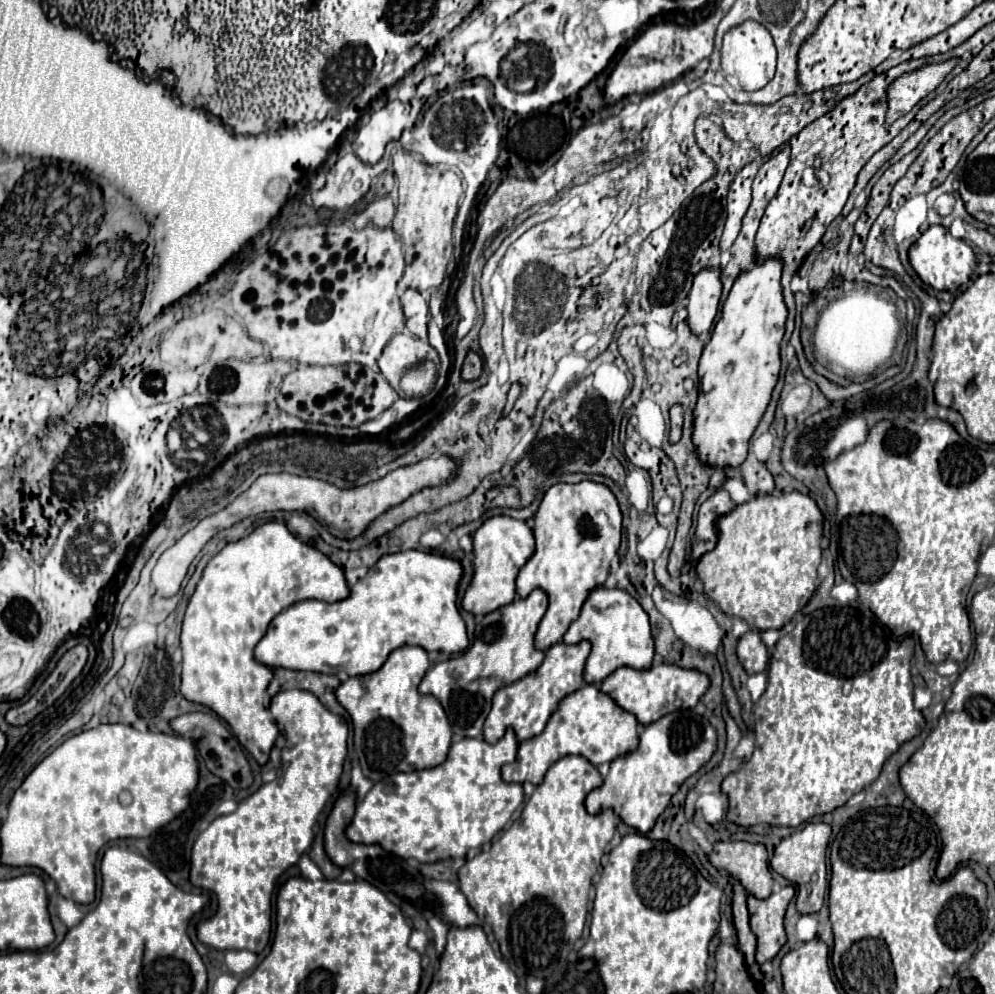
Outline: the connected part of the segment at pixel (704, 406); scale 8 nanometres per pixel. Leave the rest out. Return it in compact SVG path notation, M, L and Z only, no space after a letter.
M767 259L759 261L751 271L739 275L727 301L723 303L721 319L713 329L711 341L703 349L699 361L699 397L693 411L693 433L691 433L691 441L703 465L719 467L721 471L725 471L727 467L739 467L747 457L749 439L771 401L771 393L777 385L781 371L779 345L785 333L787 319L787 307L783 303L779 283L781 267L783 265L779 259Z

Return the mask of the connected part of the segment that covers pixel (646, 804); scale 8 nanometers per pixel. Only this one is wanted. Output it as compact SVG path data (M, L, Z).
M689 709L667 713L659 721L645 725L635 751L611 761L611 769L603 779L603 785L587 795L585 807L591 815L611 807L629 827L647 833L669 805L669 799L677 793L679 785L699 771L699 767L711 759L715 749L717 733L707 717Z

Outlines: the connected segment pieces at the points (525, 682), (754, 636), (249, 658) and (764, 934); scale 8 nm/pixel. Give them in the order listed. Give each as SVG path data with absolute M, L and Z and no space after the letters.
M579 641L577 645L567 643L555 643L545 651L543 663L529 675L525 675L519 681L513 681L511 685L501 687L493 697L493 707L487 715L485 727L483 727L483 739L487 743L497 743L507 727L513 727L519 741L525 741L527 737L535 737L535 733L543 731L543 725L547 723L547 717L555 711L555 705L567 695L579 689L579 685L585 685L583 681L583 669L585 661L591 653L589 641Z
M747 631L737 645L737 657L749 675L767 669L769 653L757 631Z
M263 523L247 537L227 543L207 563L185 611L181 628L183 697L223 717L239 743L259 765L265 765L279 729L263 705L263 691L273 671L255 661L253 649L265 635L271 619L289 605L303 599L333 603L347 595L349 587L343 571L321 551L299 541L285 523Z
M789 885L789 887L781 887L773 891L767 899L755 899L751 895L747 899L751 931L757 937L757 963L759 965L765 961L771 961L787 941L783 919L793 895L795 895L795 889Z

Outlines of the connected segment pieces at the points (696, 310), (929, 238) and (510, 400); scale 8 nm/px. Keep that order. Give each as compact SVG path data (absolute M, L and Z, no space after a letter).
M703 269L701 273L697 273L687 303L689 311L687 323L695 335L707 335L711 331L719 307L719 297L721 297L719 273L711 269Z
M931 225L911 247L909 261L915 269L915 273L921 277L923 283L929 283L933 289L939 291L951 291L955 293L959 287L967 285L973 269L977 267L975 253L971 245L967 245L963 239L955 239L945 227Z
M513 383L513 385L509 387L509 391L507 391L507 401L505 401L505 409L503 409L503 417L509 415L509 411L513 409L515 401L517 401L519 395L521 395L521 391L523 391L523 385L519 385L519 383Z

